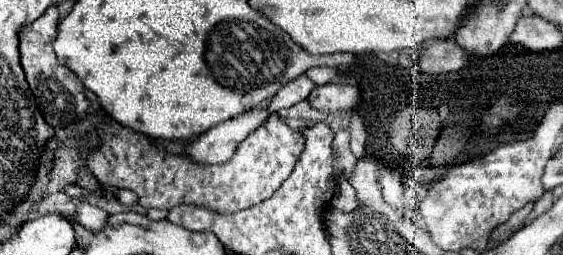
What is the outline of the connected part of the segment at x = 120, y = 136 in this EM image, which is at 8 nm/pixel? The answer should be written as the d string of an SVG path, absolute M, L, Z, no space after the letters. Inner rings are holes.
M270 114L270 118L236 148L226 164L214 166L198 166L182 156L164 154L152 146L148 136L116 122L102 128L100 138L102 148L88 156L88 168L100 182L134 190L144 208L170 210L180 204L198 204L222 214L232 214L270 198L292 174L296 160L306 146L306 136L302 138L298 130L290 128L280 114Z

